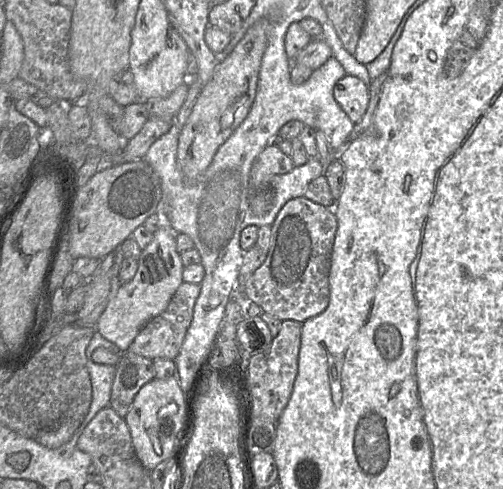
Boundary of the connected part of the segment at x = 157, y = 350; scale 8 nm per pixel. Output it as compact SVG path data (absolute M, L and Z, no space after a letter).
M183 281L173 295L166 310L151 319L141 329L127 351L149 359L167 358L175 360L175 358L179 355L187 330L192 322L194 306L200 291L200 284Z

